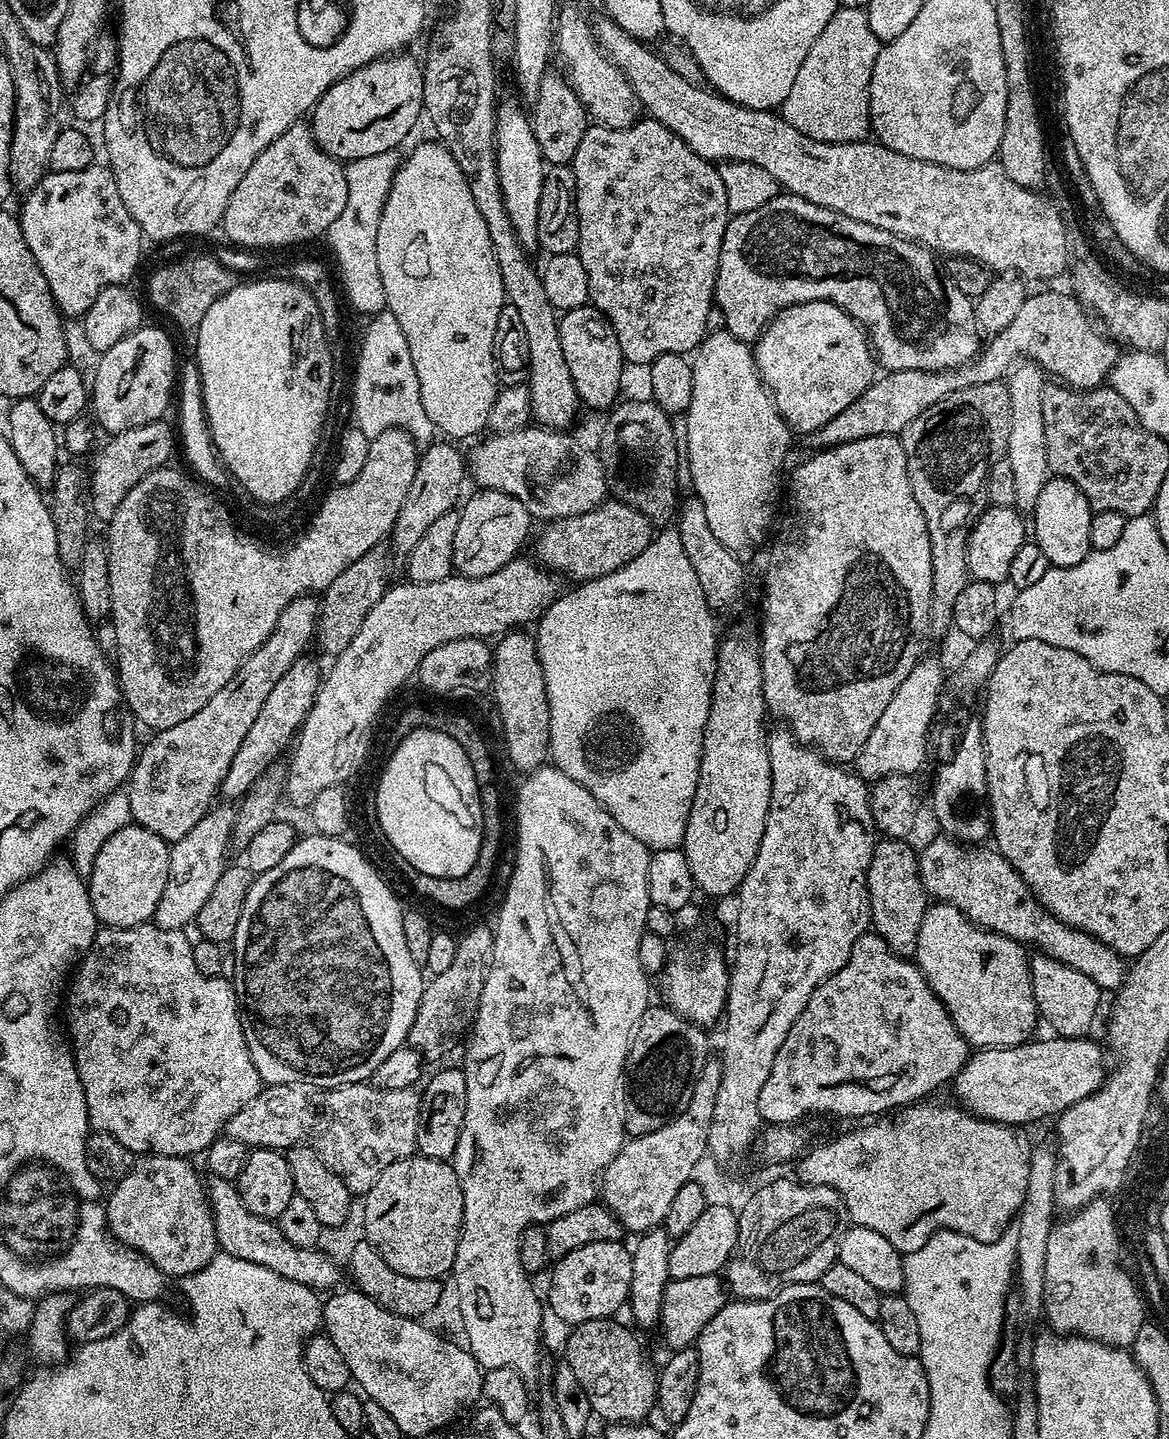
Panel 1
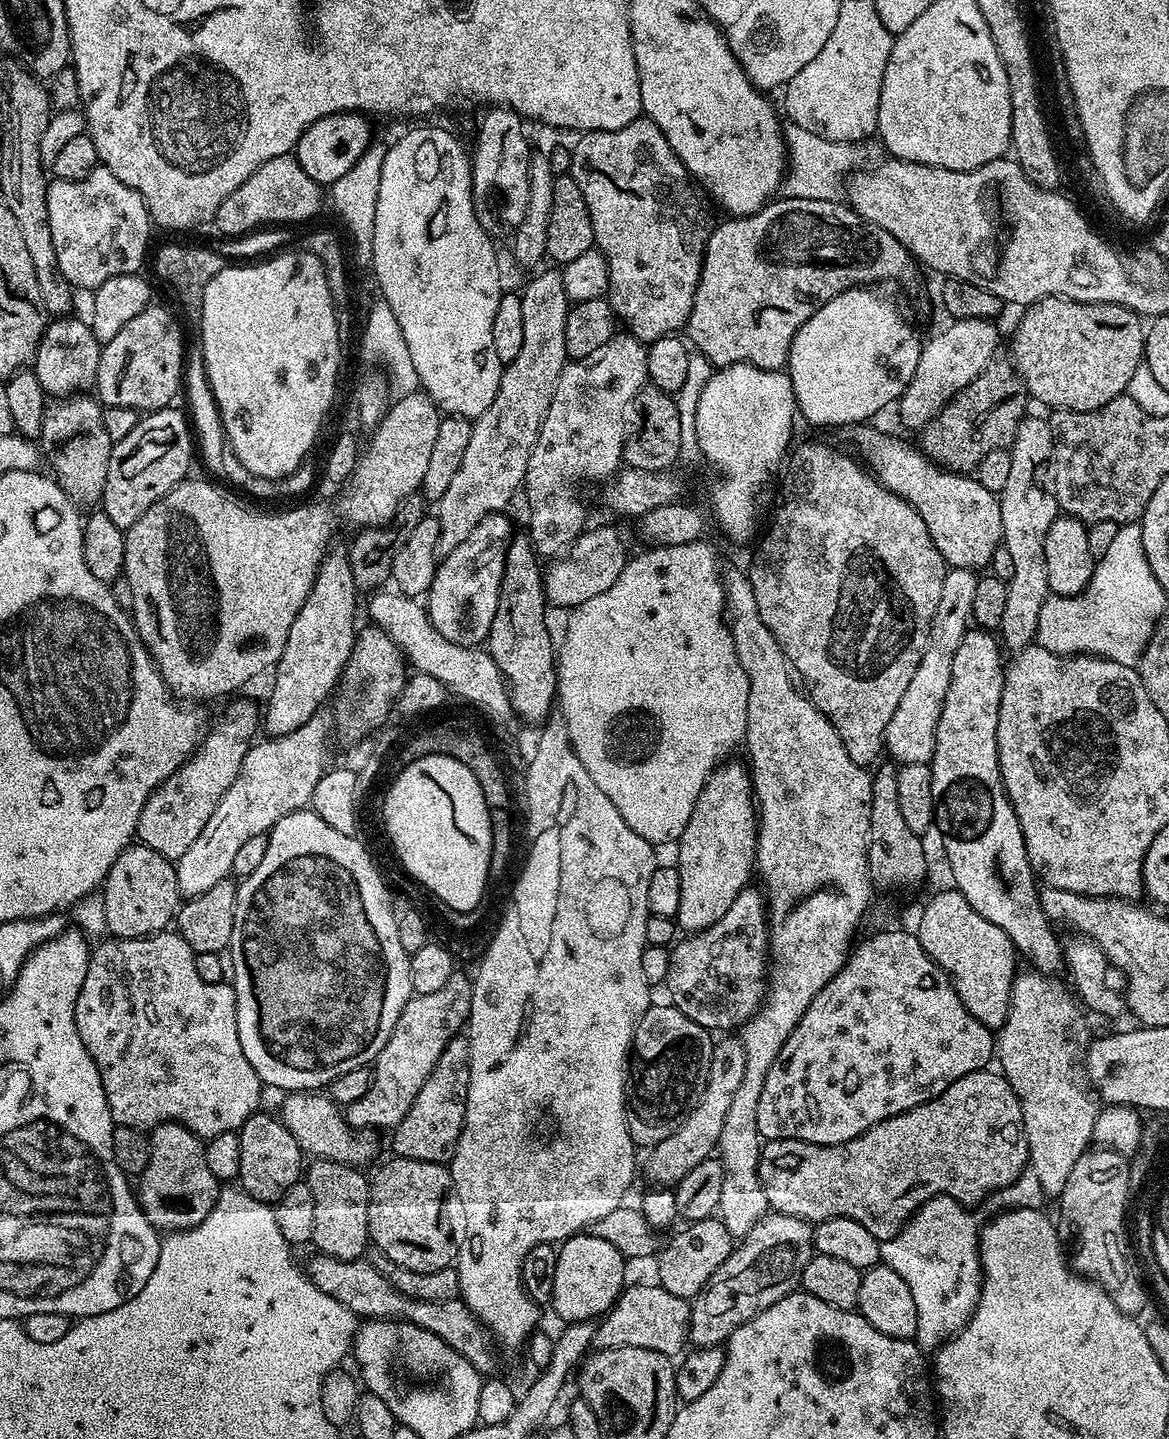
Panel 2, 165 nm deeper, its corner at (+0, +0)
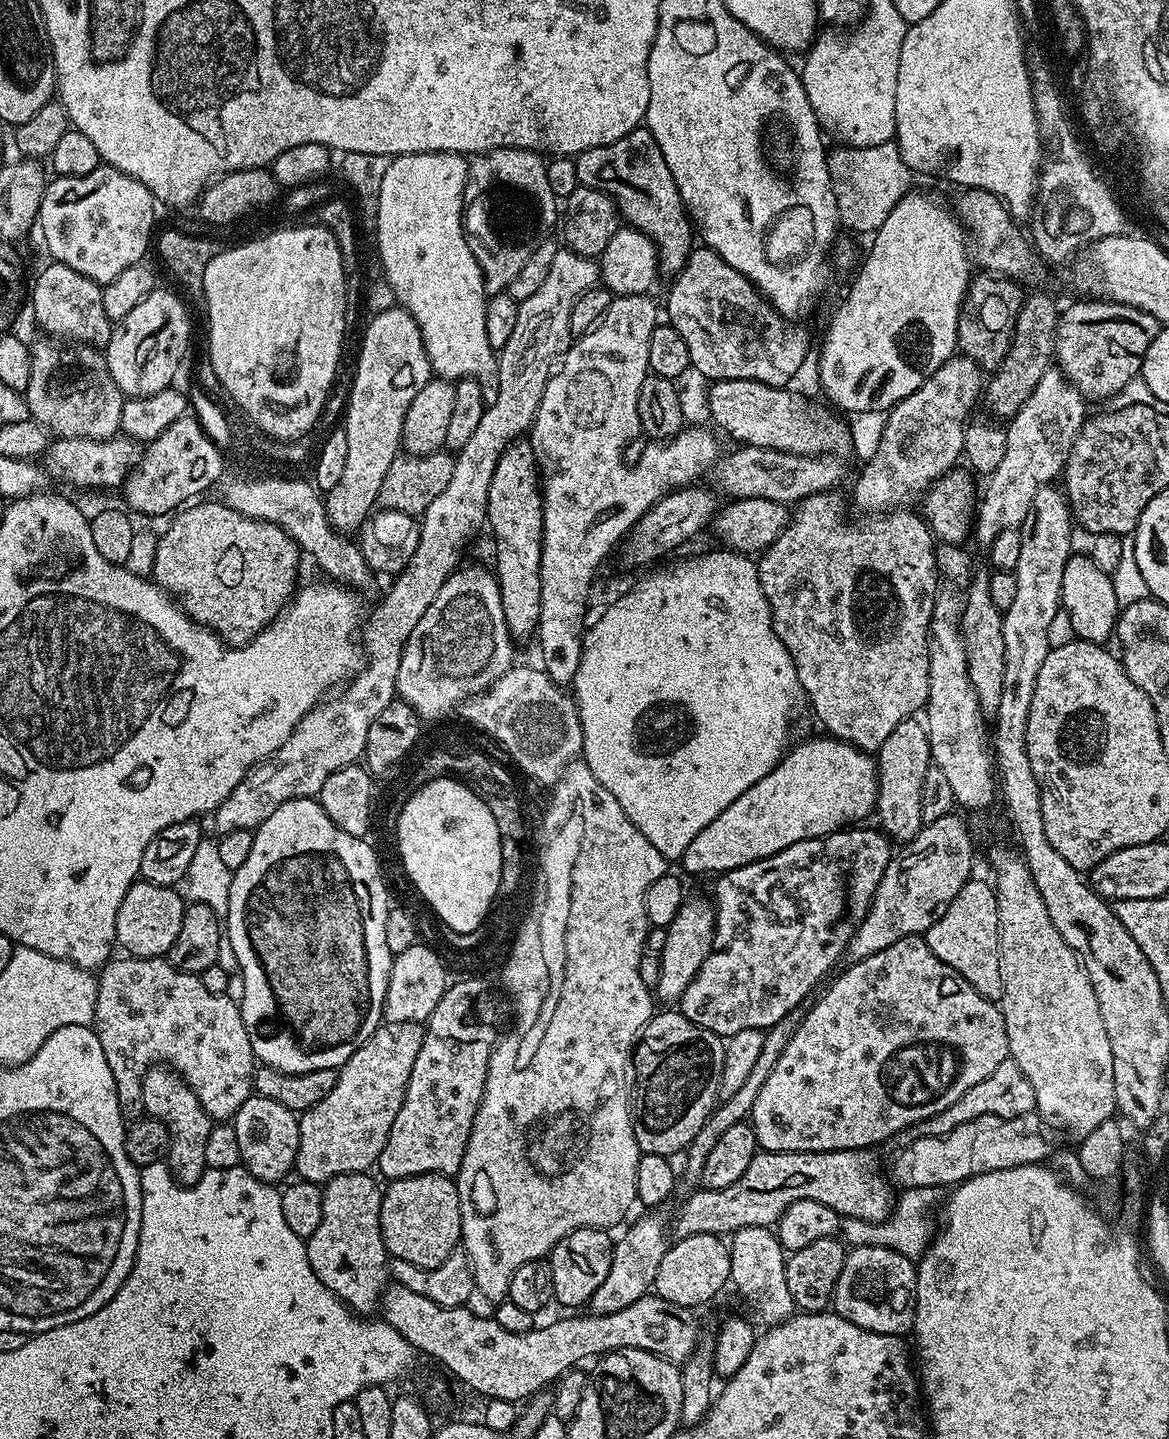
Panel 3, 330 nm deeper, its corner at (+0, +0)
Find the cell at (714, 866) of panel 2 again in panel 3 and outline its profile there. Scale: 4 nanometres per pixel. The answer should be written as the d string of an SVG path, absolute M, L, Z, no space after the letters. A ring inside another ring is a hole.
M689 895L683 906L674 914L674 922L666 928L666 946L660 951L660 973L658 986L654 989L657 1001L665 1000L665 1005L675 1005L682 998L686 986L694 982L694 974L702 970L702 962L714 946L716 933L716 910L711 899L703 900L700 896Z

